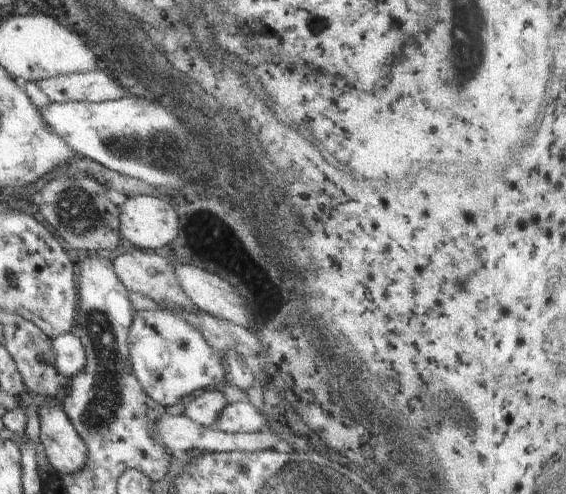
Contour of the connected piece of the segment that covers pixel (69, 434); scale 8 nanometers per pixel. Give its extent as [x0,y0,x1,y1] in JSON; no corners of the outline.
[38,400,87,474]

